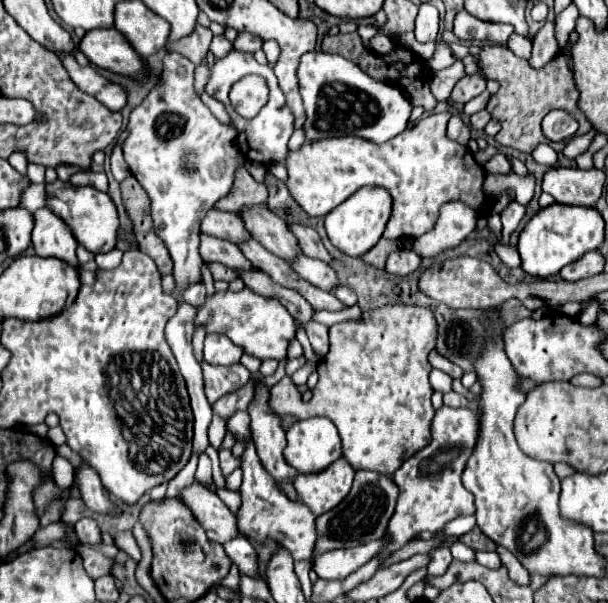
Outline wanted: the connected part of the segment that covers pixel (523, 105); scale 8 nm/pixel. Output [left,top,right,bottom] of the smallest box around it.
[479,46,591,154]

